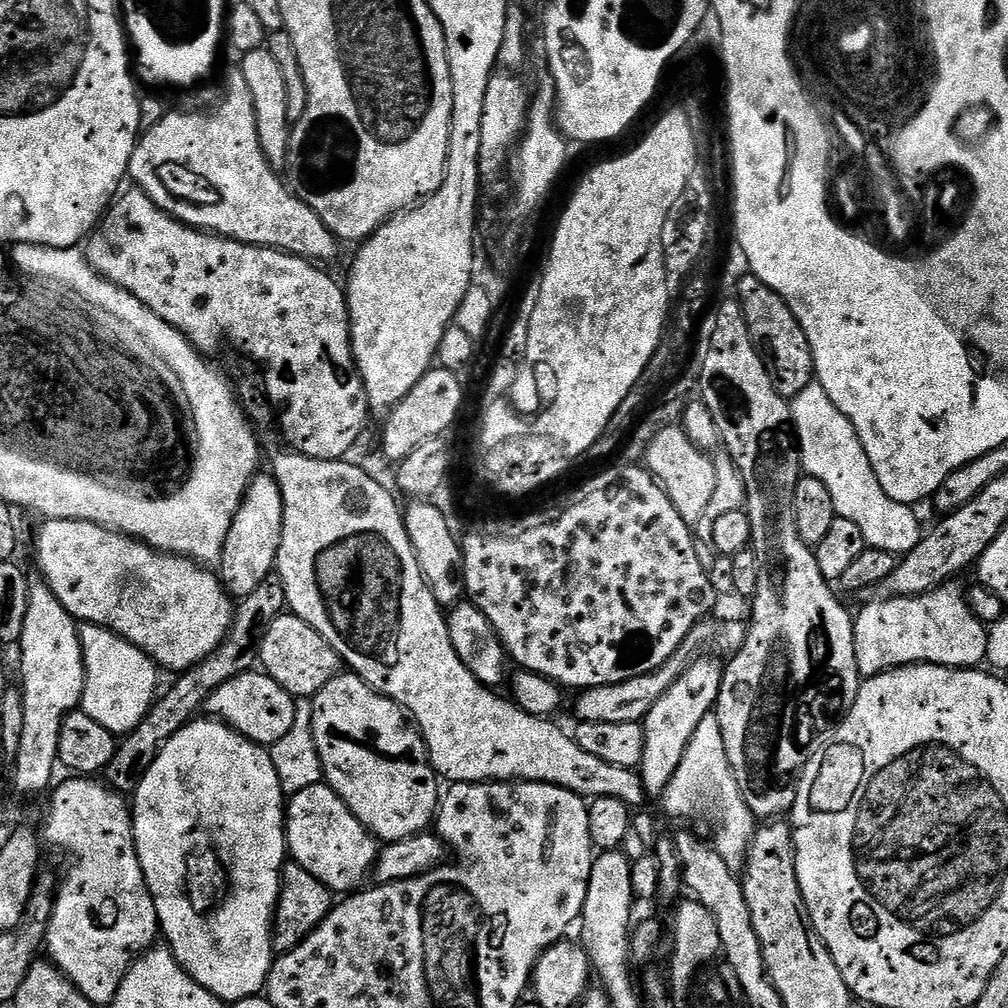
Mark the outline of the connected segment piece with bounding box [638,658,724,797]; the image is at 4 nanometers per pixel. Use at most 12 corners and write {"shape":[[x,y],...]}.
{"shape":[[693,660],[642,721],[638,771],[664,793],[698,722],[716,707],[724,668]]}

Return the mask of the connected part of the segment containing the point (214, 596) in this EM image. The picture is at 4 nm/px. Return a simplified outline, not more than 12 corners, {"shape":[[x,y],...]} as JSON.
{"shape":[[44,520],[78,622],[181,674],[227,638],[219,575],[114,528]]}

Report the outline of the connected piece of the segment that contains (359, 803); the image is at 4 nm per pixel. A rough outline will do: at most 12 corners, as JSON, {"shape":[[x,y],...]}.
{"shape":[[361,676],[311,697],[324,780],[383,843],[433,823],[441,781]]}

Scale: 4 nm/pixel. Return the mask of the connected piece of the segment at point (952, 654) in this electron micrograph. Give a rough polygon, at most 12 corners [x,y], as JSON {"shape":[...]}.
{"shape":[[949,582],[854,616],[861,677],[976,668],[989,629]]}

